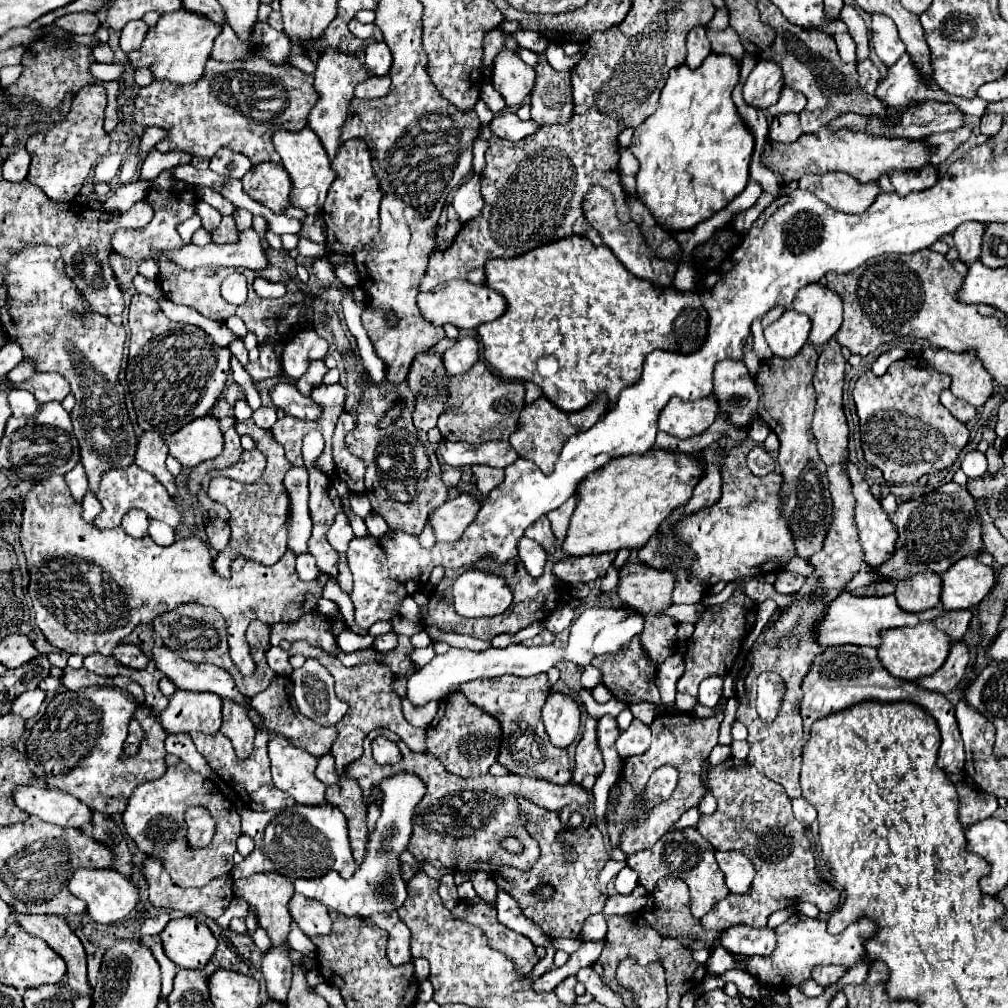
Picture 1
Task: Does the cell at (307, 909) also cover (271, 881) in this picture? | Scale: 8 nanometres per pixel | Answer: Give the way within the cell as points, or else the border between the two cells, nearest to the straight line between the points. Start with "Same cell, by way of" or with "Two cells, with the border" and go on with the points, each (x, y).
Two cells, with the border (293, 926), (292, 916), (289, 912), (288, 905), (291, 901), (291, 898), (294, 896), (294, 893)

